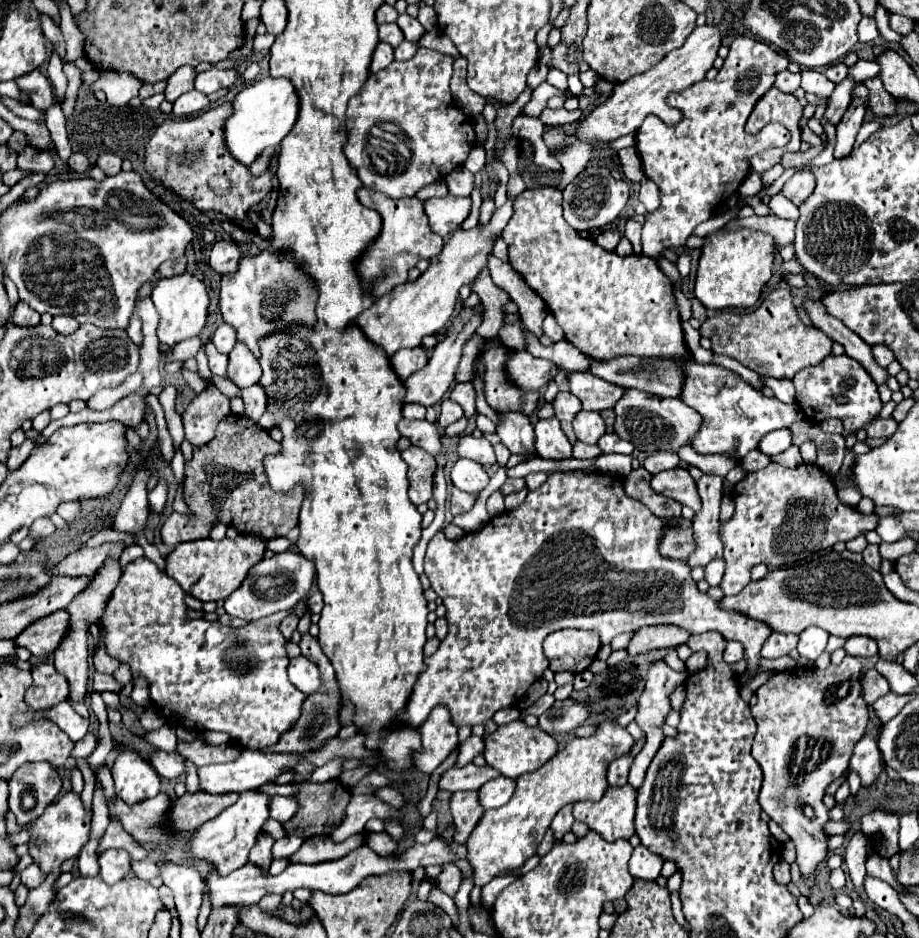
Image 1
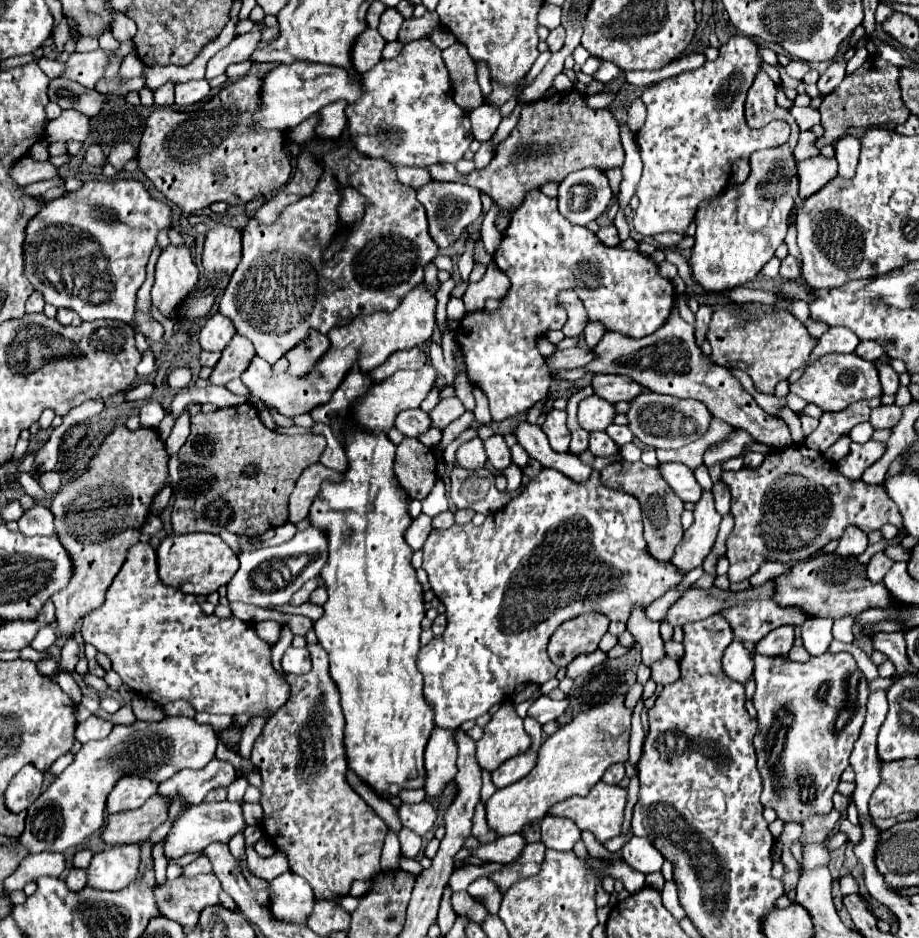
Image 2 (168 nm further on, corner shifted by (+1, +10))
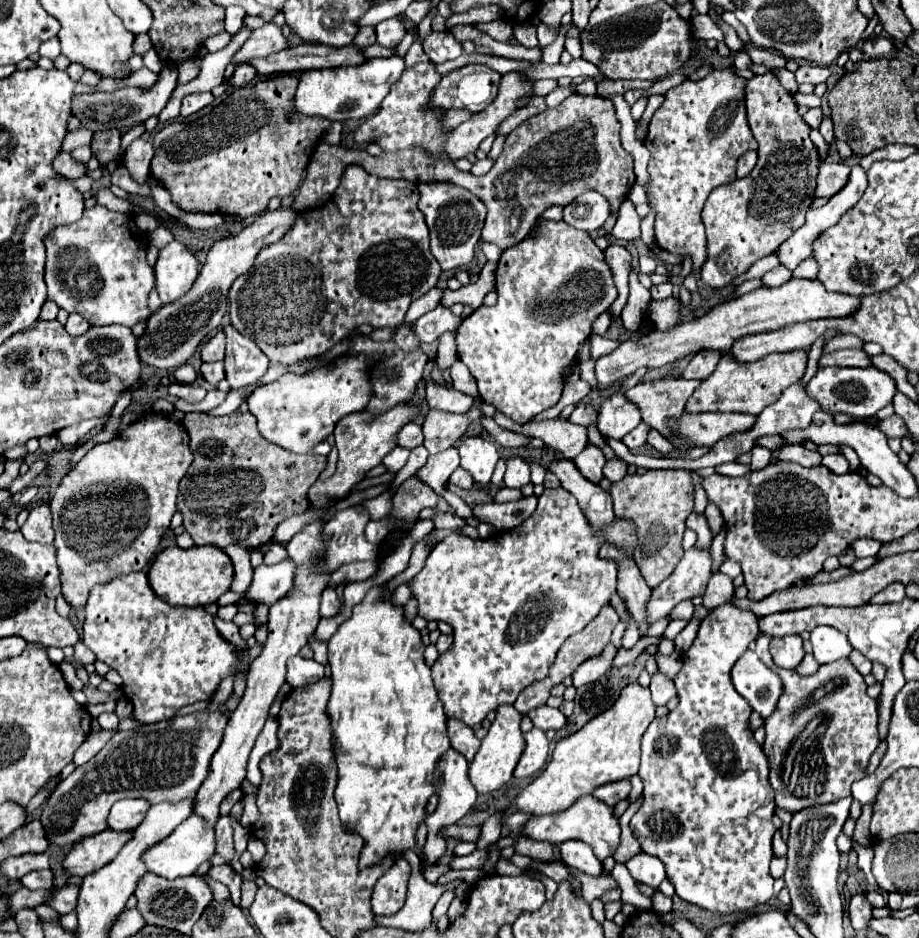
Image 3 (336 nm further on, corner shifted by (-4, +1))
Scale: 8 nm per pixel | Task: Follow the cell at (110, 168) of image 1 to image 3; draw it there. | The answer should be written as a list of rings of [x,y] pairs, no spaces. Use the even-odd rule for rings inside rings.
[[[136,139],[128,145],[126,153],[124,153],[124,167],[128,169],[128,173],[132,173],[132,179],[140,185],[146,183],[148,175],[150,175],[150,161],[154,157],[154,149],[152,143]]]

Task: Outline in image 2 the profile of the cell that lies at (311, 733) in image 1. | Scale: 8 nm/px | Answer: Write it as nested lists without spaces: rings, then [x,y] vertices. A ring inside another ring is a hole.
[[[313,644],[313,646],[307,646],[309,652],[311,652],[311,660],[313,660],[313,668],[311,672],[303,674],[303,676],[289,676],[287,674],[287,684],[289,684],[289,700],[279,708],[279,712],[275,712],[273,718],[269,718],[269,722],[265,724],[263,728],[263,734],[255,740],[255,746],[253,746],[253,754],[251,754],[251,762],[253,766],[259,768],[261,772],[261,778],[263,778],[263,786],[261,786],[261,806],[263,806],[263,820],[261,820],[261,830],[271,838],[273,846],[277,852],[283,852],[289,860],[289,868],[293,874],[305,878],[313,892],[315,892],[315,898],[317,900],[329,900],[333,902],[335,906],[339,906],[339,898],[341,896],[347,896],[349,890],[351,890],[351,884],[355,880],[369,880],[373,878],[375,874],[381,872],[379,868],[379,858],[381,858],[381,850],[383,850],[383,840],[387,836],[387,824],[375,814],[375,810],[349,786],[347,778],[345,778],[345,772],[347,772],[347,762],[345,762],[345,746],[343,746],[343,714],[341,714],[341,706],[339,706],[339,692],[335,690],[335,682],[331,682],[331,676],[329,676],[329,658],[327,658],[327,652],[319,646],[319,644]]]

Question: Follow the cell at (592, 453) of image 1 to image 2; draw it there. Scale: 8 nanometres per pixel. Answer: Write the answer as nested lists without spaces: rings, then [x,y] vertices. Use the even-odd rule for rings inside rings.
[[[591,432],[591,436],[589,436],[589,450],[595,456],[603,456],[603,458],[619,454],[617,444],[611,442],[611,438],[609,438],[607,432]]]

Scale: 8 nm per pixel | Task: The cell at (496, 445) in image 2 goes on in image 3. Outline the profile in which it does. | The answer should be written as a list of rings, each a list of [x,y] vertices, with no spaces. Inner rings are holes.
[[[512,457],[506,461],[506,475],[504,485],[520,489],[522,485],[530,483],[530,467],[522,457]]]

